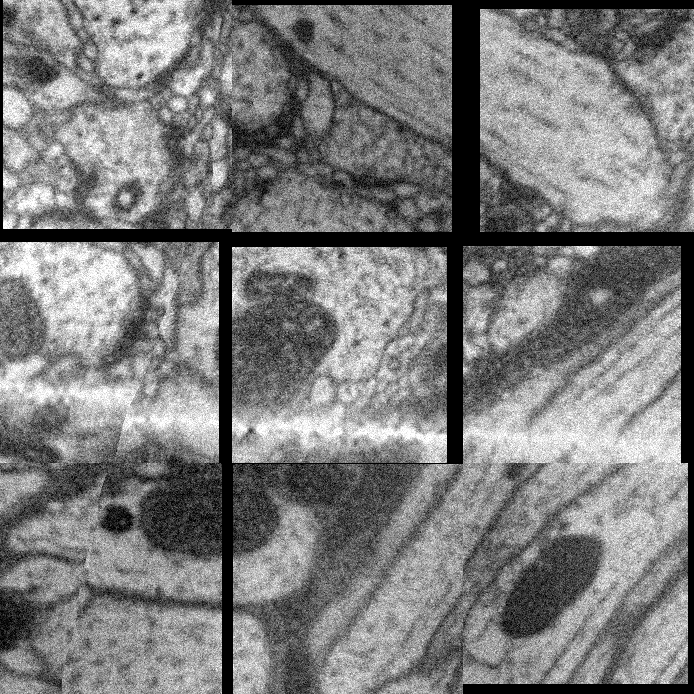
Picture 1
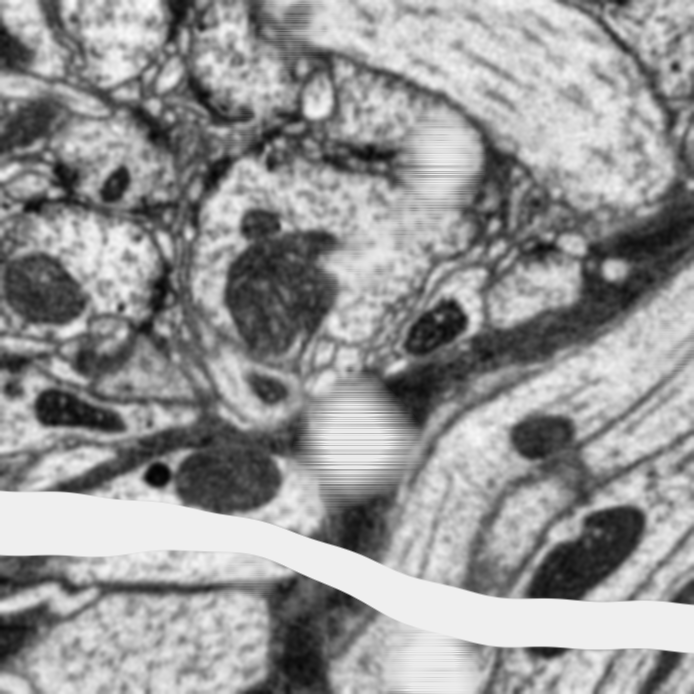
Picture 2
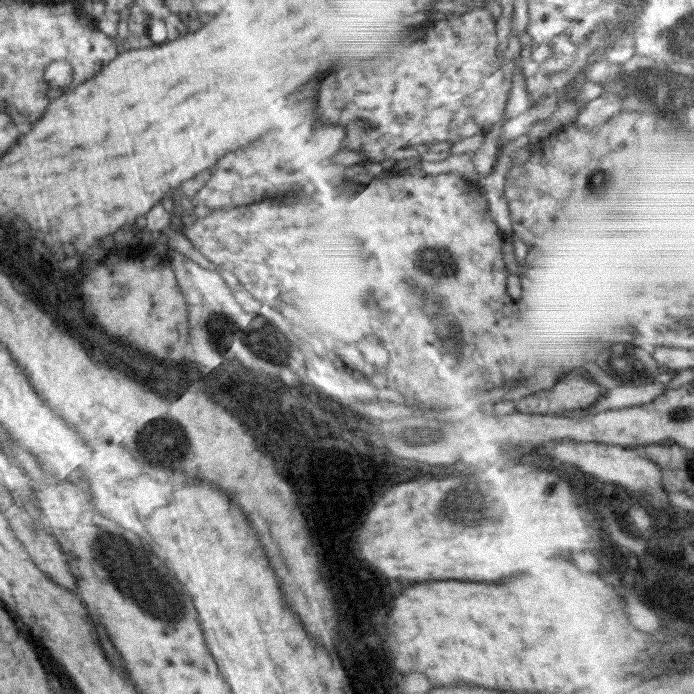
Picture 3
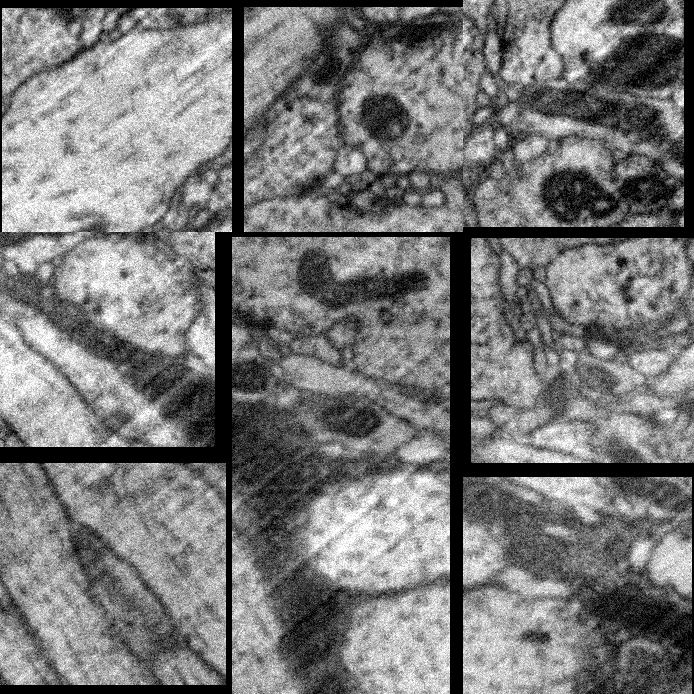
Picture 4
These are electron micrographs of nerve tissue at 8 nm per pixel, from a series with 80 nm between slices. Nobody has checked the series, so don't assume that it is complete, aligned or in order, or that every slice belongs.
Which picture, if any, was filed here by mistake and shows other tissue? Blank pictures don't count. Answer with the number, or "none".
none

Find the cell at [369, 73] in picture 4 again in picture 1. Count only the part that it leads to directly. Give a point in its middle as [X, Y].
[247, 79]

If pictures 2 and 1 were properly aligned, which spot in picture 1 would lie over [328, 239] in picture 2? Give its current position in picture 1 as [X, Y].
[326, 277]

